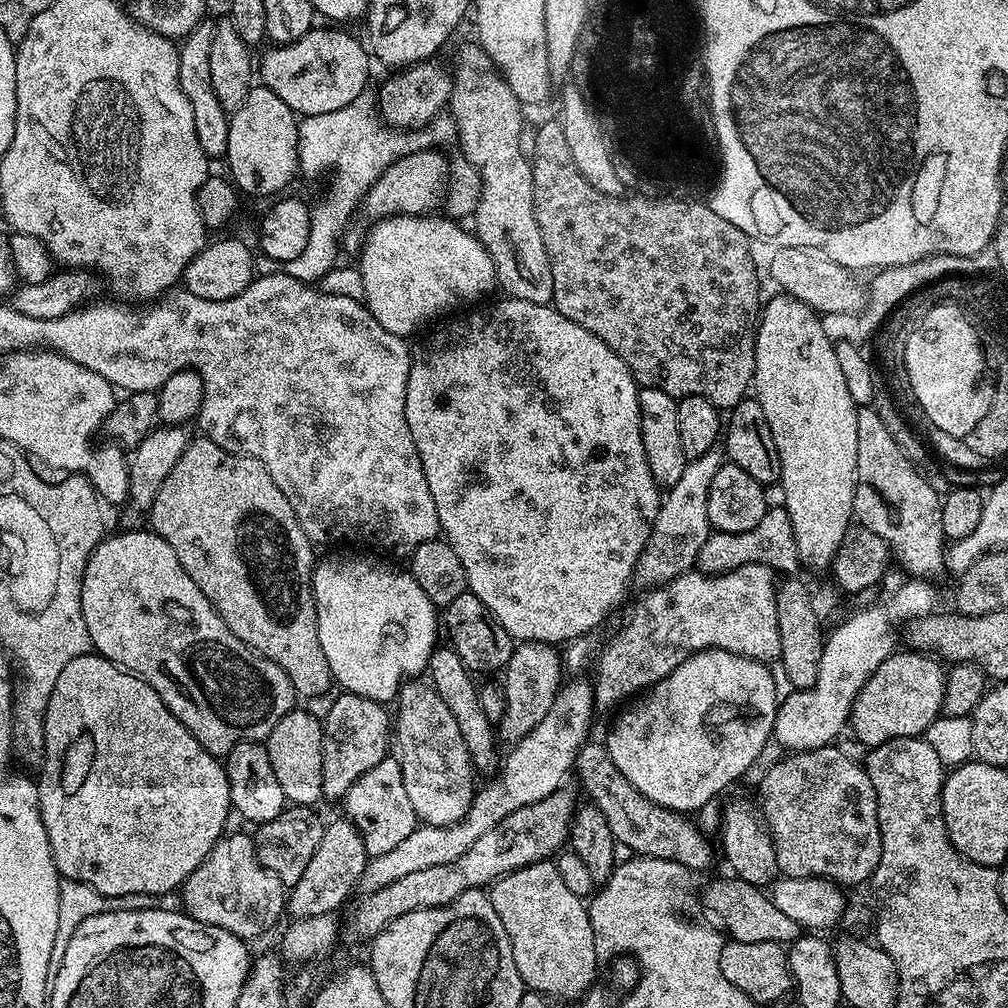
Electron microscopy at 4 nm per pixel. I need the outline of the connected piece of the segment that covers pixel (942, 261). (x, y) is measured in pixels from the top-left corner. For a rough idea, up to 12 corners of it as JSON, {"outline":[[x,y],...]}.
{"outline":[[995,247],[938,254],[885,268],[861,312],[824,316],[836,340],[863,345],[904,300],[900,284],[979,277],[997,267]]}

